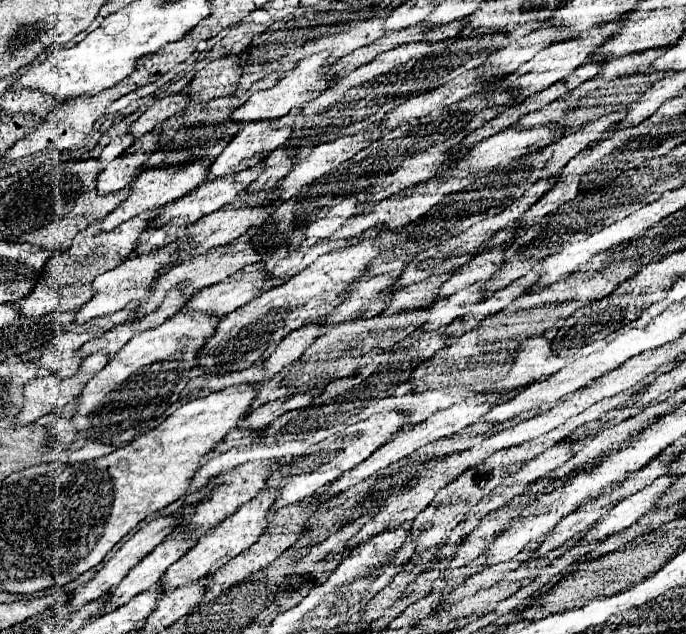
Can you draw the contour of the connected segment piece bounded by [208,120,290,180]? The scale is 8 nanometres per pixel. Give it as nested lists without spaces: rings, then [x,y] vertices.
[[[270,120],[244,124],[238,136],[224,148],[224,152],[210,166],[208,180],[222,178],[260,164],[272,150],[282,146],[288,138],[290,128],[278,128]]]

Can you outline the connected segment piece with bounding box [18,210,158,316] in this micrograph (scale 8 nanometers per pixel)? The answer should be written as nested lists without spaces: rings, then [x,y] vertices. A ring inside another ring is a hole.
[[[156,210],[138,214],[136,218],[132,218],[128,222],[122,222],[118,228],[114,228],[110,232],[104,232],[100,222],[82,230],[74,238],[74,244],[72,244],[70,250],[54,254],[50,258],[50,264],[46,264],[42,280],[38,280],[34,292],[30,296],[18,300],[18,306],[22,308],[22,312],[26,312],[26,316],[42,316],[46,312],[68,312],[68,310],[74,310],[74,308],[86,304],[96,292],[92,288],[94,278],[108,272],[108,270],[114,270],[126,258],[130,258],[130,254],[136,248],[138,236],[142,234],[144,228],[150,226],[150,222],[156,216],[158,216]]]

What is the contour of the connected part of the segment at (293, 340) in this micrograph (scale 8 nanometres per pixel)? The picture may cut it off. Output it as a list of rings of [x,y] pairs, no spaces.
[[[324,320],[306,324],[306,326],[298,328],[298,330],[294,330],[292,334],[288,334],[280,342],[280,346],[266,360],[266,374],[268,374],[268,378],[274,376],[276,372],[284,370],[286,366],[290,366],[294,360],[298,360],[304,354],[304,350],[320,336],[320,324],[324,324]]]

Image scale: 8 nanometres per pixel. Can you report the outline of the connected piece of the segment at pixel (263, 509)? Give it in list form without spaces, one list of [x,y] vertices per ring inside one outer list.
[[[276,488],[262,490],[254,500],[244,504],[234,516],[228,516],[226,520],[222,520],[222,524],[218,524],[214,530],[210,530],[206,536],[202,536],[202,540],[198,540],[198,544],[182,560],[178,560],[176,564],[172,564],[168,568],[168,572],[160,580],[160,584],[166,584],[166,590],[168,590],[168,588],[176,588],[176,586],[194,582],[198,578],[214,574],[218,568],[222,568],[226,562],[230,562],[234,556],[246,552],[262,536],[264,522],[272,514],[270,508],[278,496],[280,496],[280,492]]]

